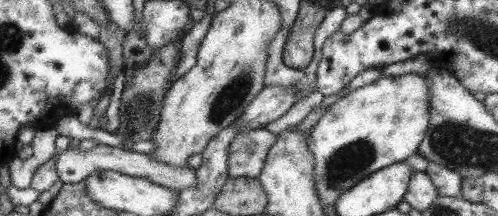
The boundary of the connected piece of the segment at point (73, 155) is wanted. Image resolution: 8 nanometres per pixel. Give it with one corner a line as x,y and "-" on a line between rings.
99,144
89,149
89,151
79,152
77,149
66,149
62,153
58,153
54,159
54,169
59,181
63,184
79,183
79,181
87,178
92,172
97,173
102,170
115,171
119,174
129,175
137,178
145,178
151,183
159,184
164,188
173,191
183,190
185,188
193,188
197,179
194,177
193,169
175,168
149,158
148,155
126,151
123,148
117,148

